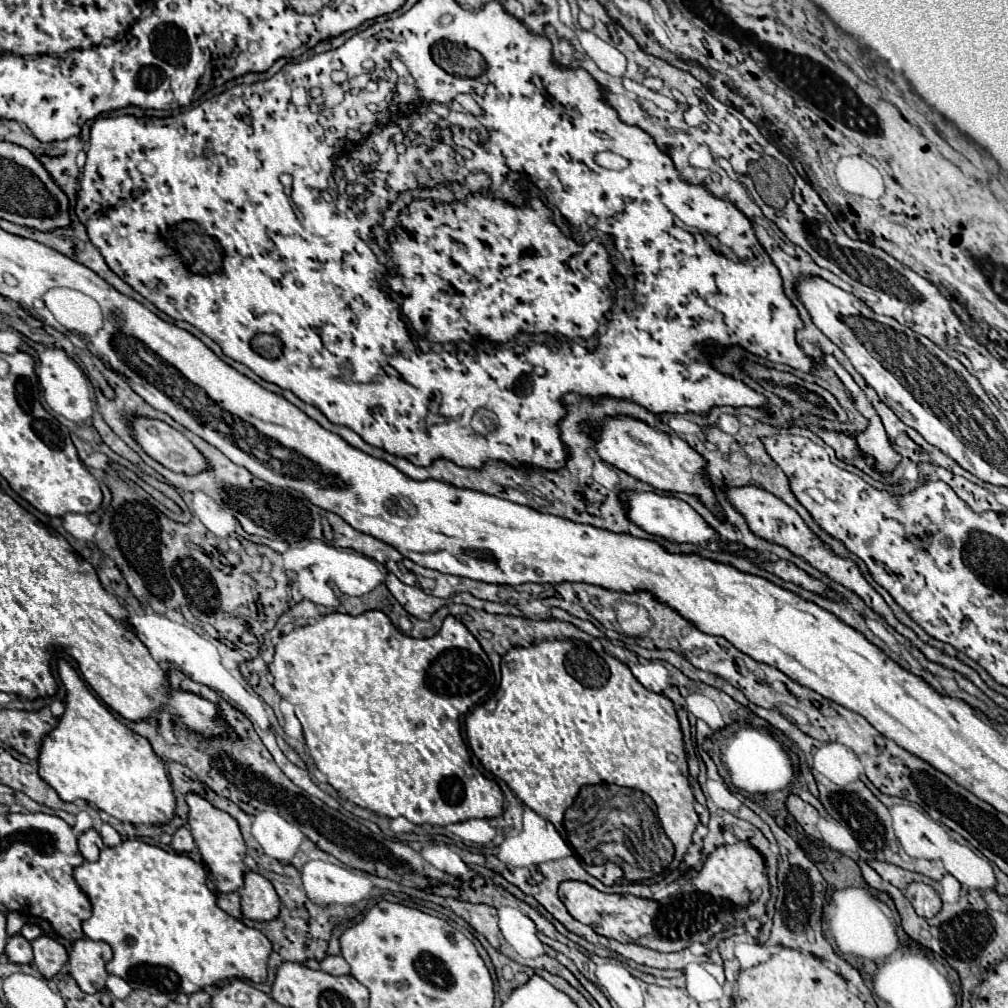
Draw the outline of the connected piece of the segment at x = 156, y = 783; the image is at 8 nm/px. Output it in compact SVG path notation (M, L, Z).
M64 659L58 663L60 679L66 687L66 711L54 731L44 737L40 747L40 775L42 779L58 793L62 801L84 799L92 803L96 809L106 811L118 821L128 821L132 825L166 825L176 815L176 799L172 793L172 785L168 781L168 773L164 769L162 759L154 755L150 743L130 731L124 723L120 723L88 689L88 685L80 679L80 675L72 669L72 665Z

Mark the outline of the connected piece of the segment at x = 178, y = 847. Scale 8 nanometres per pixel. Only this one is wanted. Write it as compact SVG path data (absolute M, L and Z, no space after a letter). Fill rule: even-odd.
M180 827L172 837L172 849L178 853L190 853L194 847L196 845L194 845L194 839L192 839L188 827Z

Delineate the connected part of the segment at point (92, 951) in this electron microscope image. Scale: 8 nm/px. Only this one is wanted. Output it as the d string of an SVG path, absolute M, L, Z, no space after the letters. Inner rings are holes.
M78 939L70 951L70 975L84 993L98 993L106 987L106 963L112 959L112 949L108 943Z

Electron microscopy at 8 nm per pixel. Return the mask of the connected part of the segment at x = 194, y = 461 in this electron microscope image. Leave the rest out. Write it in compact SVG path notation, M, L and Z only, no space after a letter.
M132 419L130 425L134 427L134 437L142 449L164 467L184 475L198 475L208 469L208 459L182 433L164 421Z

